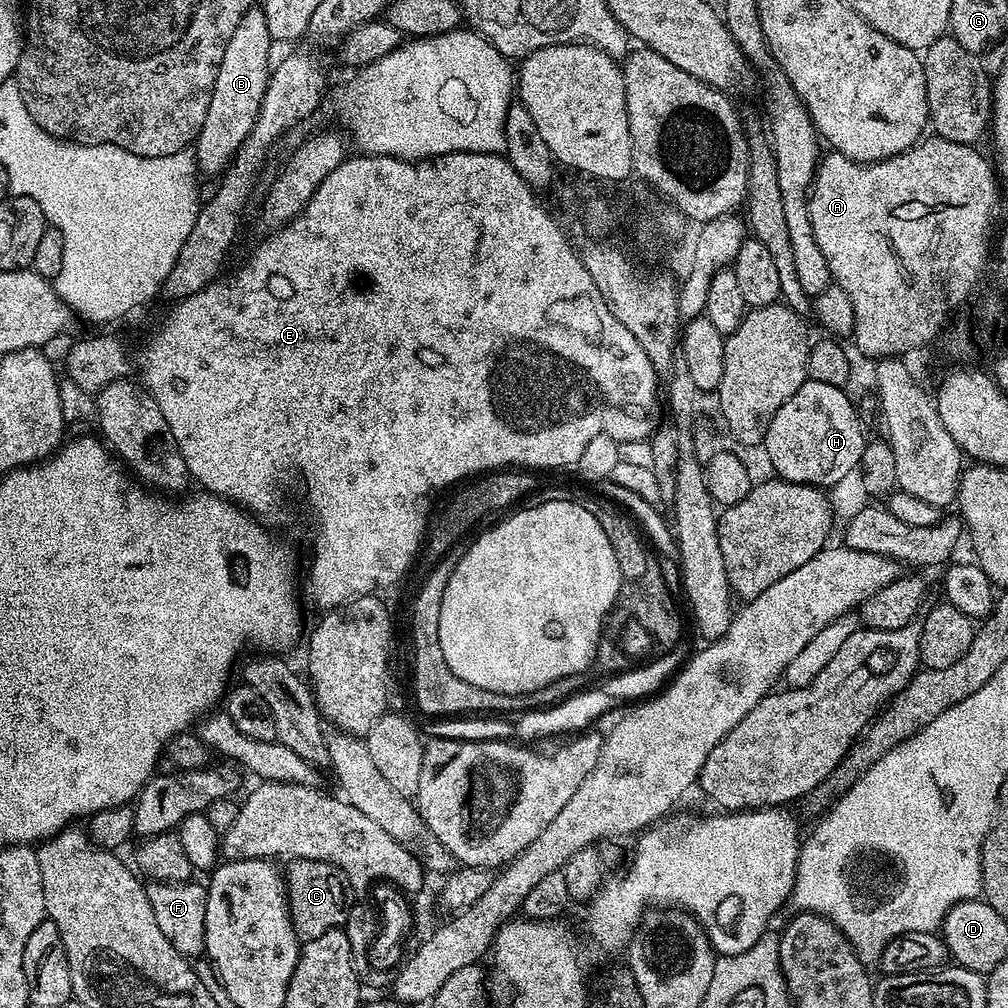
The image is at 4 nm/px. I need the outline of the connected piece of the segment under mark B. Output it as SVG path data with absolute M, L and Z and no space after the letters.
M254 6L246 10L246 14L242 14L242 22L238 22L238 30L234 30L234 38L226 42L226 54L222 54L210 107L202 130L194 141L197 169L201 173L219 175L253 129L254 122L260 116L262 98L268 89L268 59L272 56L272 47L274 41L270 34L270 26L266 26L263 7Z

